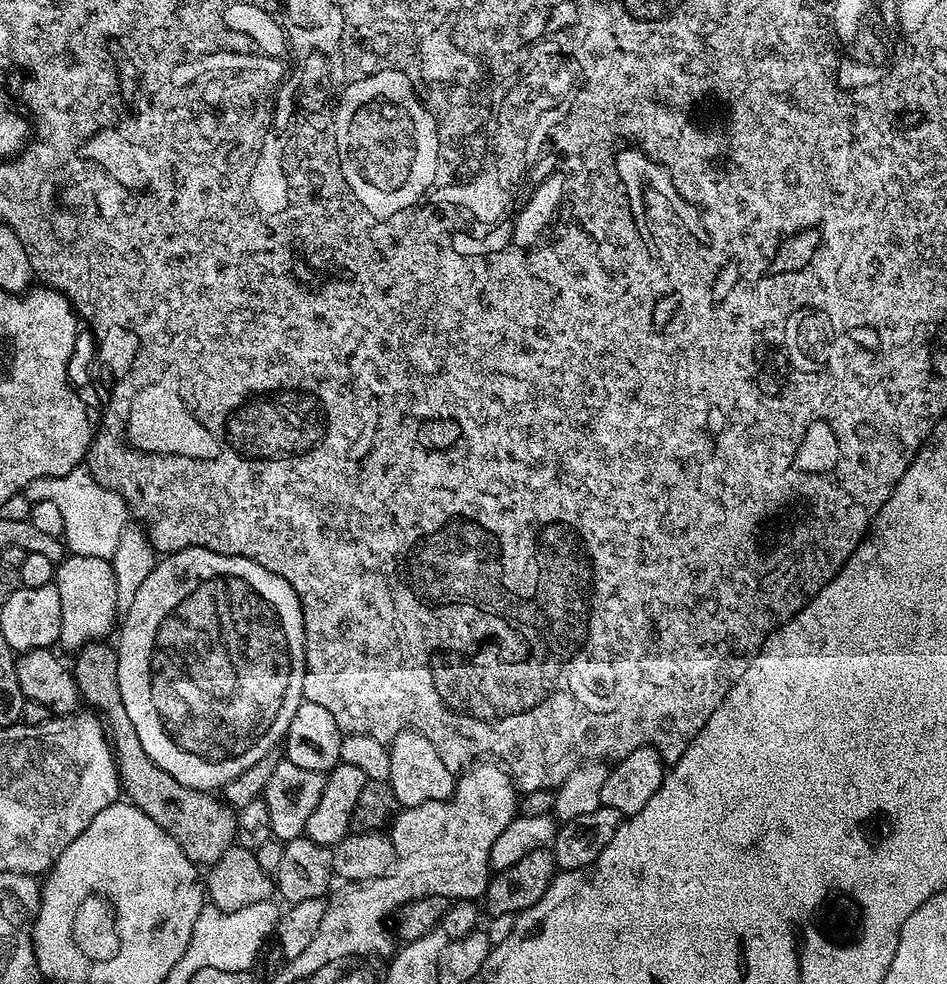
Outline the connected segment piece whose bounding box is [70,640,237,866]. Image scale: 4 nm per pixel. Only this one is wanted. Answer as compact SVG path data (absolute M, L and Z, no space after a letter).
M93 640L90 644L83 644L75 656L76 661L70 664L72 677L83 703L100 717L106 729L116 757L123 795L135 808L154 818L154 822L158 822L158 826L182 846L186 858L190 858L193 864L217 864L222 854L237 843L237 813L232 805L224 803L211 791L182 786L178 778L166 774L166 770L146 754L142 742L138 742L138 730L134 730L134 722L130 722L130 714L126 714L126 702L122 702L122 686L118 686L120 654L113 645L111 648L104 640Z

